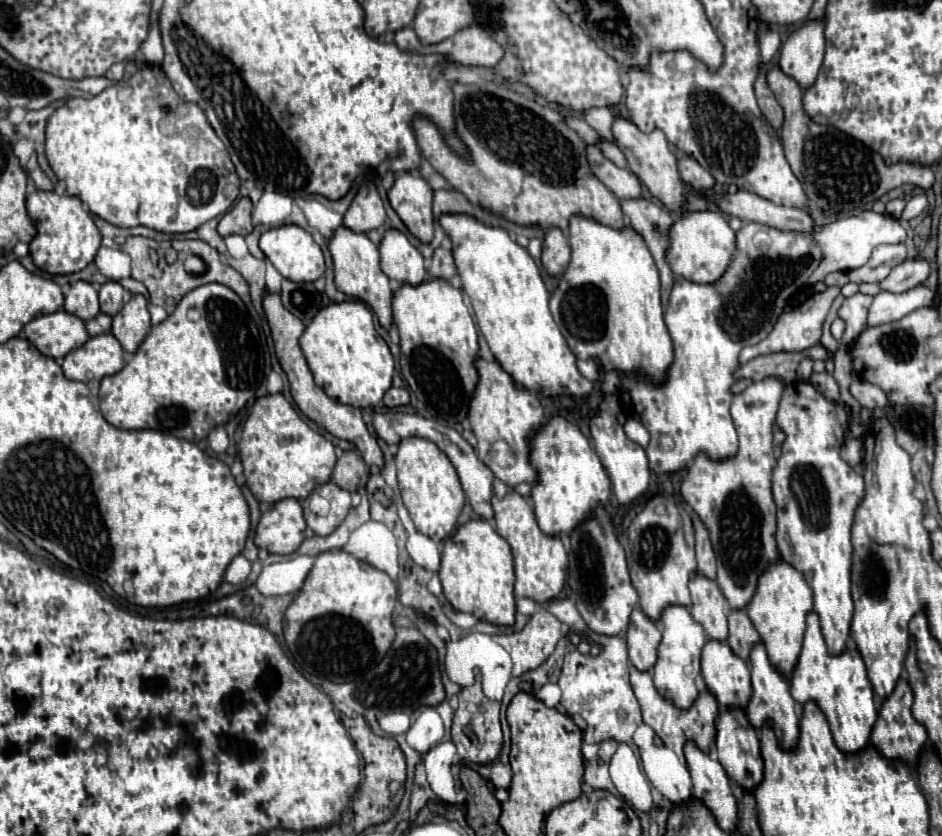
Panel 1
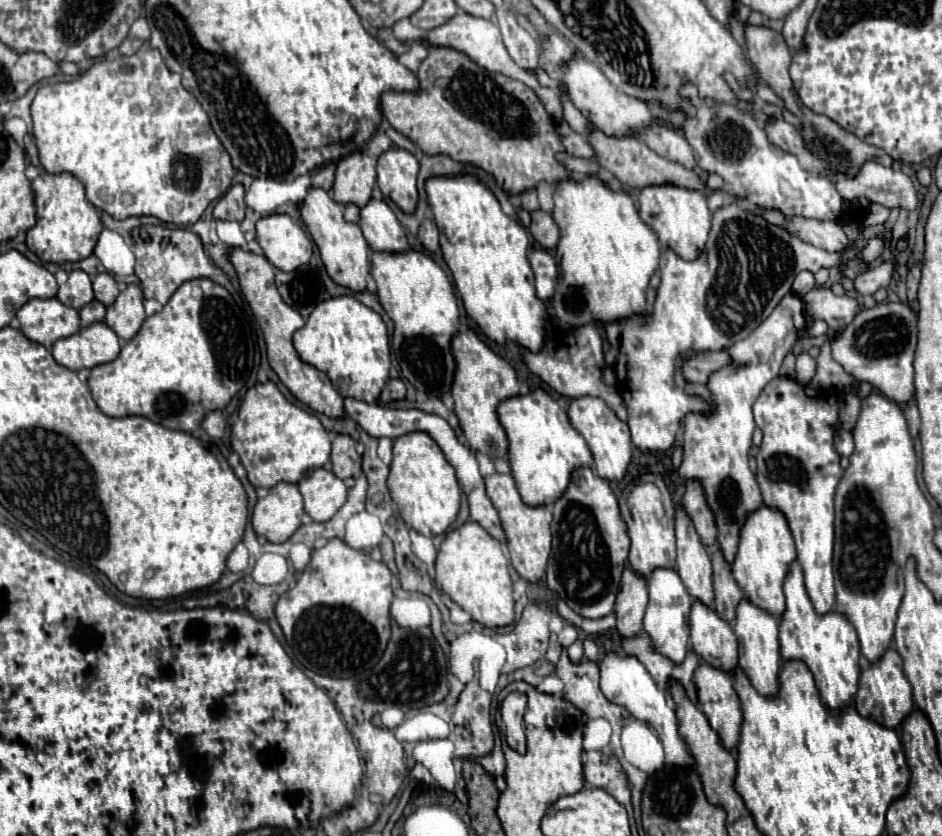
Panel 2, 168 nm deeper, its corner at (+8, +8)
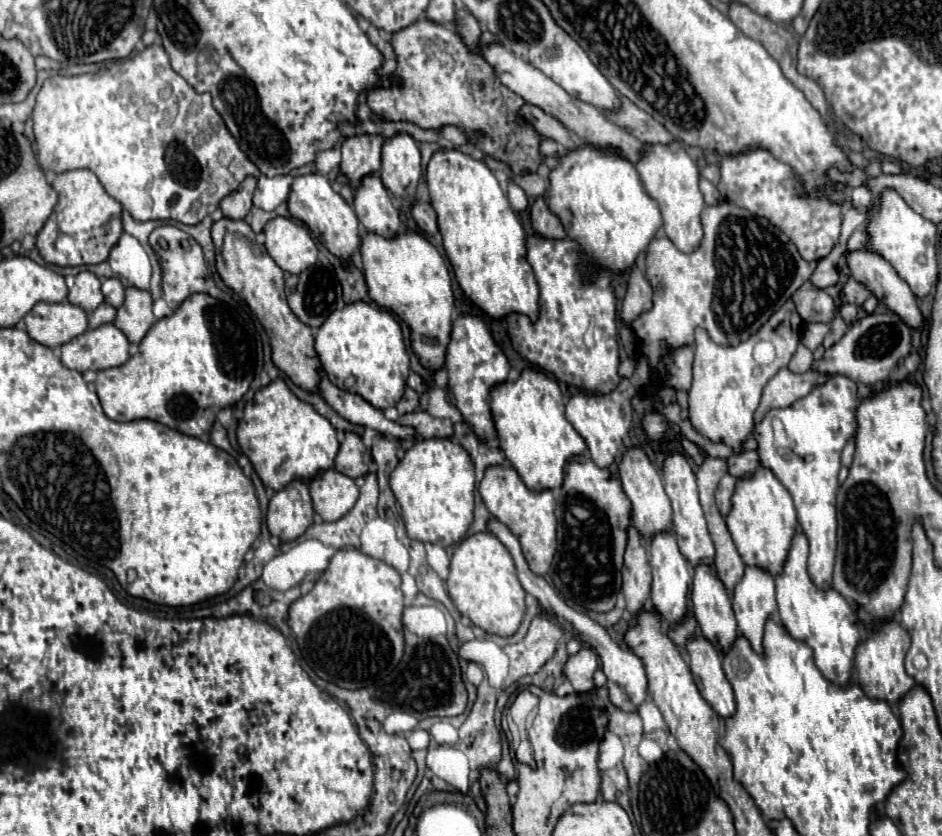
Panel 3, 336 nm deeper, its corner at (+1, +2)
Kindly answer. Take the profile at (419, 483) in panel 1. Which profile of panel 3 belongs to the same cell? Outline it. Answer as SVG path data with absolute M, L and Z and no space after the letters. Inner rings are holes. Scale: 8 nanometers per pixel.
M418 437L392 471L390 489L402 507L402 519L412 539L448 547L466 535L474 511L474 467L462 445L450 439Z

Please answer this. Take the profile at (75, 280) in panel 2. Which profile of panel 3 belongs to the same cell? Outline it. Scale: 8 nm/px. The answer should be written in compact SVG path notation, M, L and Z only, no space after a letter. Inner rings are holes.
M90 271L78 273L76 285L68 293L68 301L76 307L82 307L86 313L94 311L104 301L100 291L100 279Z

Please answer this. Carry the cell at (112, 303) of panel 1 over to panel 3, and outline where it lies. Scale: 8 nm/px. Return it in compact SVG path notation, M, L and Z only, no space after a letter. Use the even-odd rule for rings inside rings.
M116 277L102 281L102 293L104 293L104 301L116 309L124 303L124 285Z

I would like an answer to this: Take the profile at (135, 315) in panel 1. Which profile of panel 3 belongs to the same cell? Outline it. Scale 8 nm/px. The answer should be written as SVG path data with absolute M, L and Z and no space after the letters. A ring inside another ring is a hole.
M136 287L126 289L126 301L116 313L114 325L124 331L130 343L140 343L148 333L152 323L156 321L152 313L152 297L148 291L140 291Z

